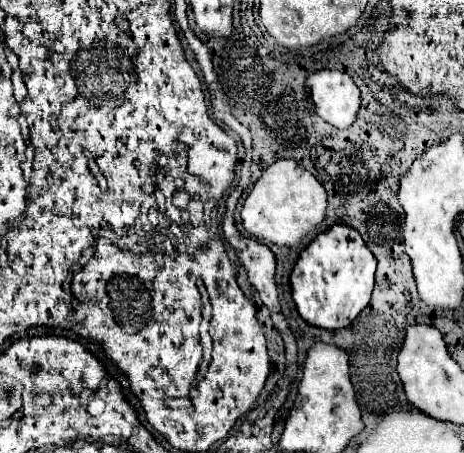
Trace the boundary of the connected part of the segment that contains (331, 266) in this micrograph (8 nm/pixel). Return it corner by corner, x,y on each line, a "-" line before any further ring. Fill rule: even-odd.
332,225
324,233
318,233
302,251
300,257
290,273
290,287
292,287
292,301
300,313
300,317
314,327
322,329
344,329
348,327
360,311
368,305
370,293
374,289
374,273
376,273
376,257
364,245
358,231
348,225

